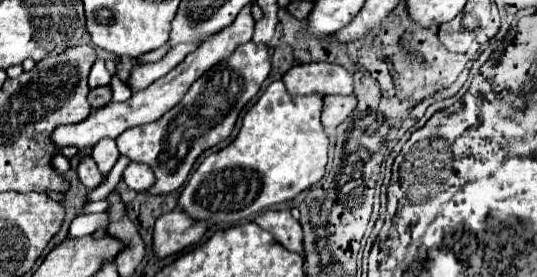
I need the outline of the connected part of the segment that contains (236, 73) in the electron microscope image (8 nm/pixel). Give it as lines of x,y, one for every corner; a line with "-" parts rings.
253,41
239,45
227,61
215,65
199,81
195,81
187,95
161,119
123,131
117,139
121,155
127,155
137,163
147,163
153,169
157,181
149,189
151,193
171,193
179,189
185,183
195,159
205,149
231,135
241,109
257,95
269,71
271,61
267,45

